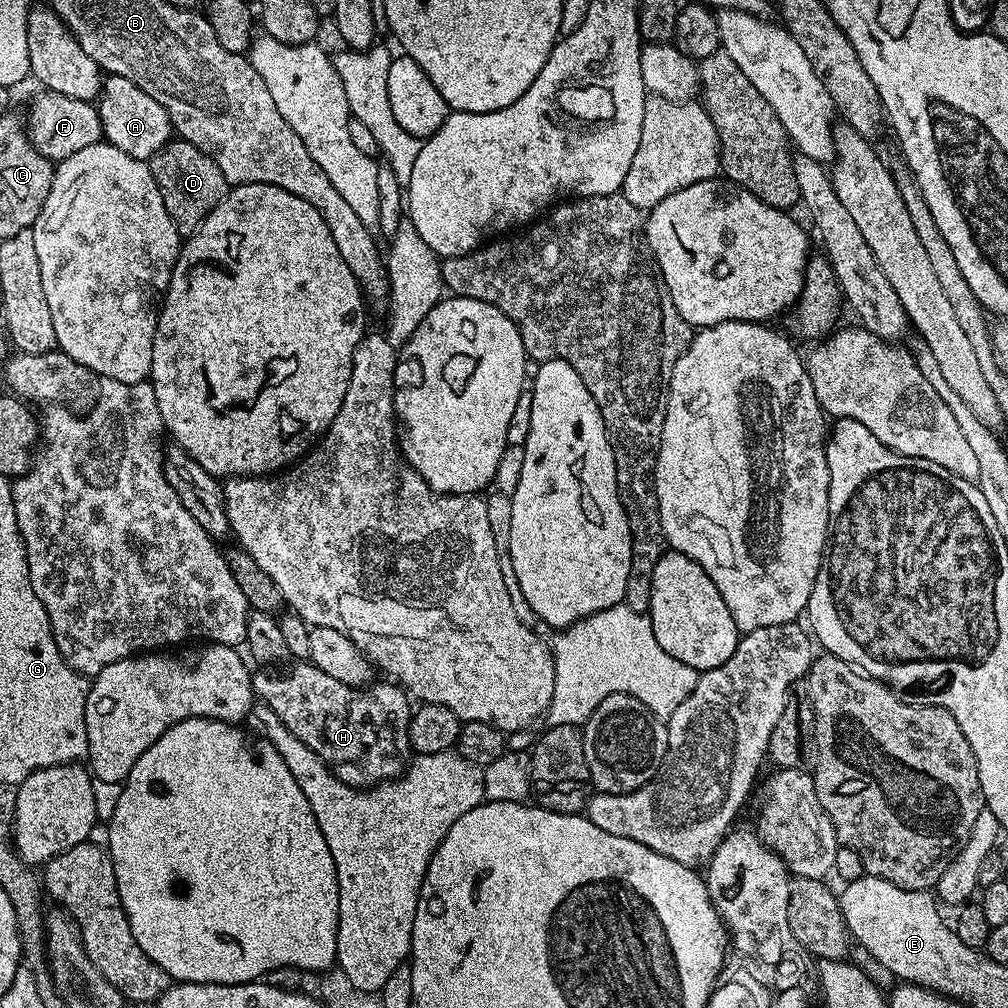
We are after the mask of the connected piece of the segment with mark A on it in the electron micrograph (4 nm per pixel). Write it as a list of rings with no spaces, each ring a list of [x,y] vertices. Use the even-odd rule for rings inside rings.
[[[109,75],[100,89],[98,107],[104,140],[130,154],[130,158],[151,161],[152,156],[158,154],[158,150],[165,148],[169,140],[173,139],[174,129],[166,110],[158,106],[158,102],[154,102],[154,98],[146,94],[146,90],[130,82],[130,78]]]

